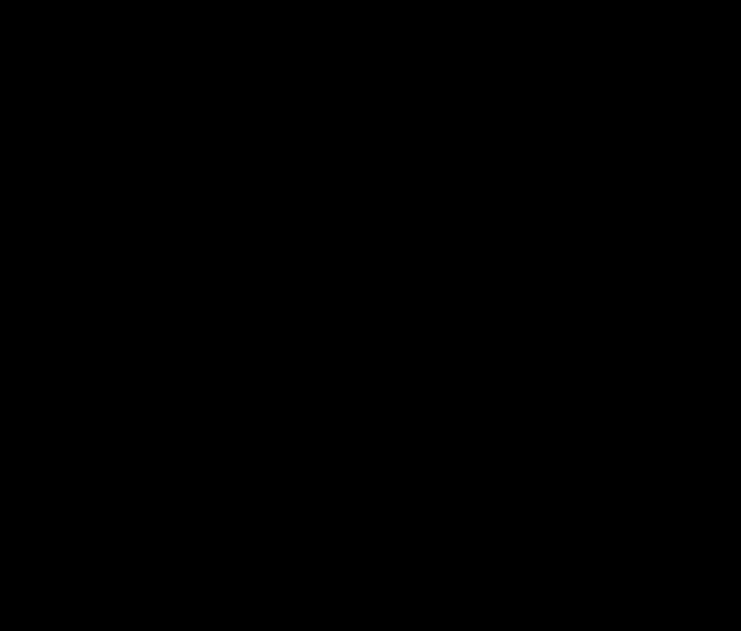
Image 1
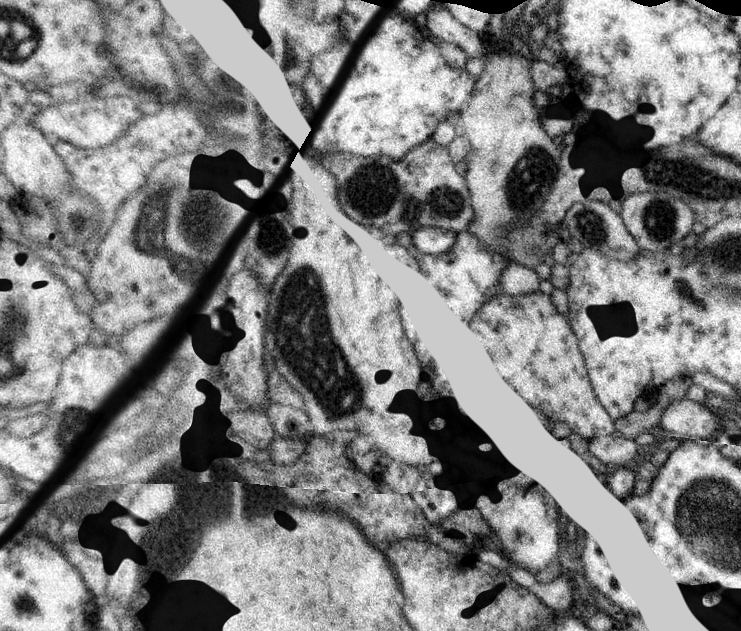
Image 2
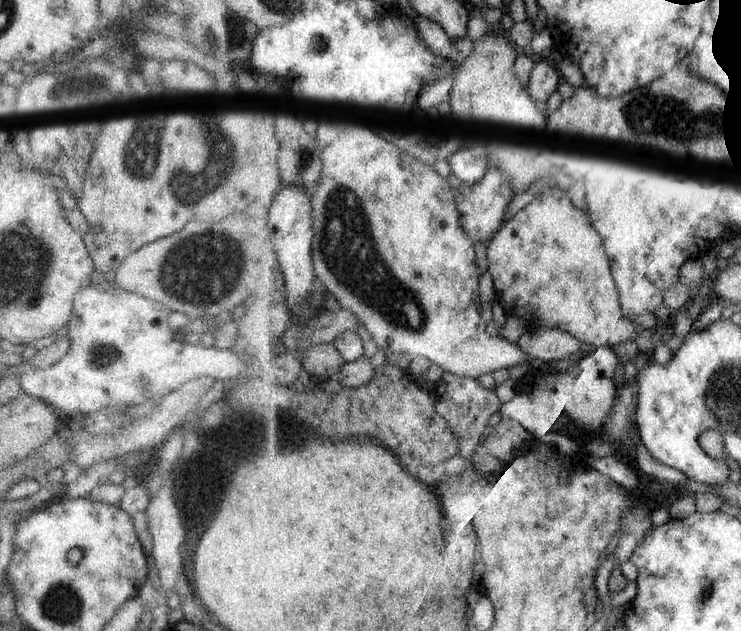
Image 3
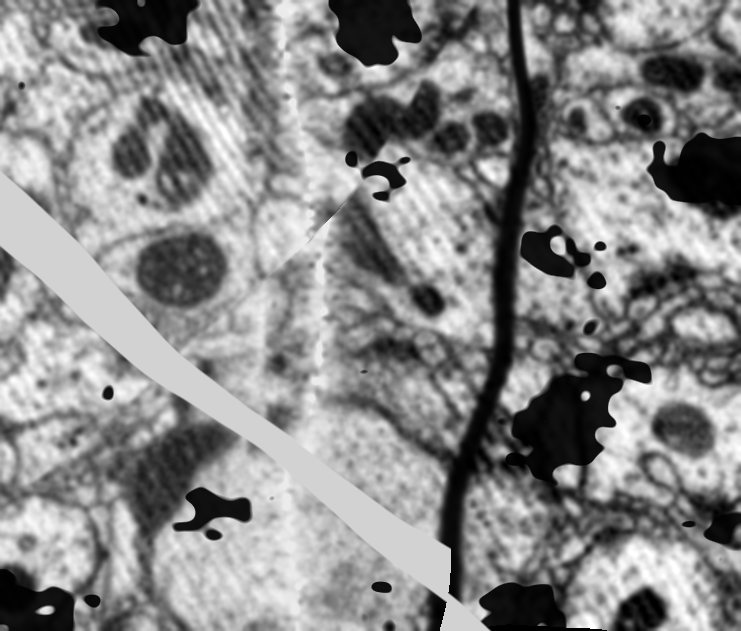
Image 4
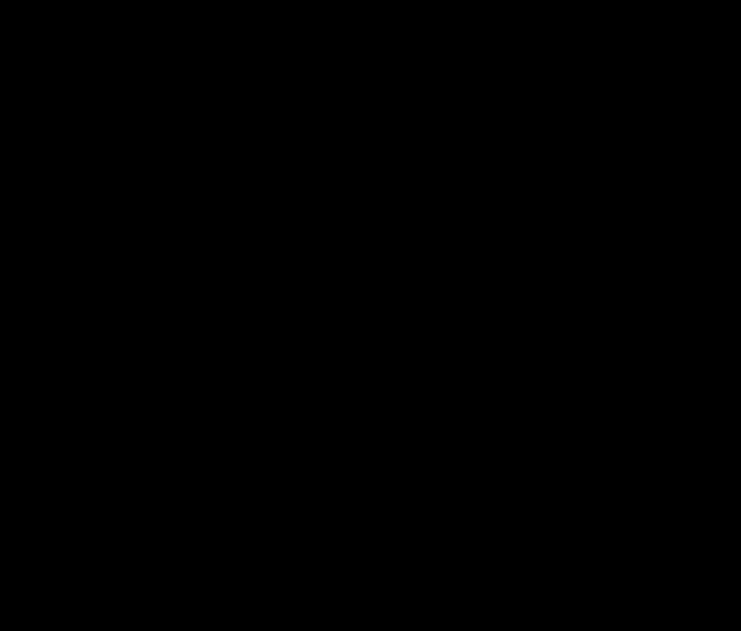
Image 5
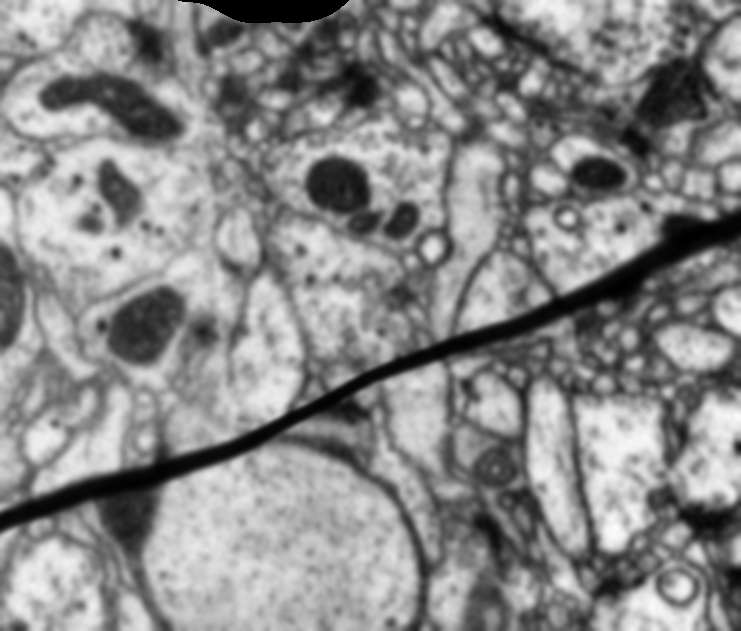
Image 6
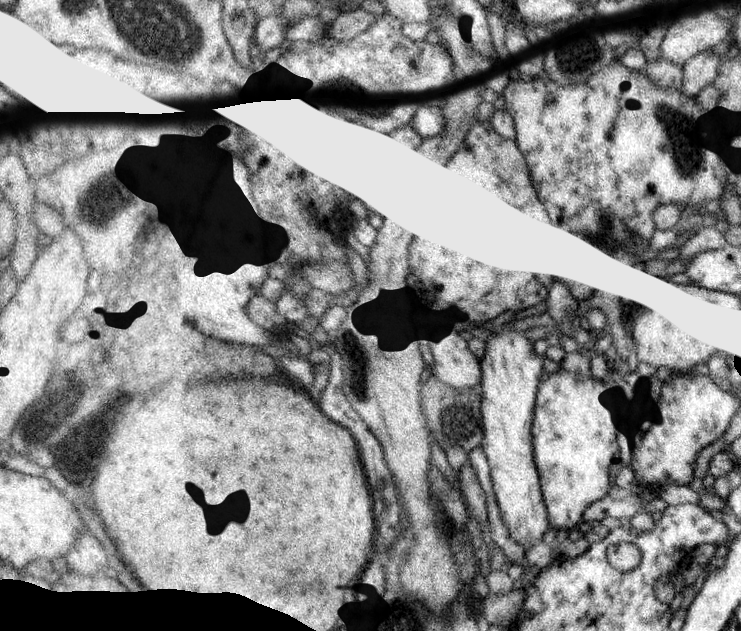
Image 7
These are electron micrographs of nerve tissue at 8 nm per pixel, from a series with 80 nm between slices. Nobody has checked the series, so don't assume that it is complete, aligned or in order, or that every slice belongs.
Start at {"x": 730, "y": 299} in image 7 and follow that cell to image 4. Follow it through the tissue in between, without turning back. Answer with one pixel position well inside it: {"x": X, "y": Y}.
{"x": 708, "y": 327}

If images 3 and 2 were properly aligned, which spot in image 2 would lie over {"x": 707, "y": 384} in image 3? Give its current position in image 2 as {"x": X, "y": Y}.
{"x": 686, "y": 507}

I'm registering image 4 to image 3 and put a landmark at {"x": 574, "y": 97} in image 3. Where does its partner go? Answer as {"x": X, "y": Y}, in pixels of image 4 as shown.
{"x": 588, "y": 45}

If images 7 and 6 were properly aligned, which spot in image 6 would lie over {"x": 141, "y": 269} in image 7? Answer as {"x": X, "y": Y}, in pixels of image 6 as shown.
{"x": 187, "y": 382}

